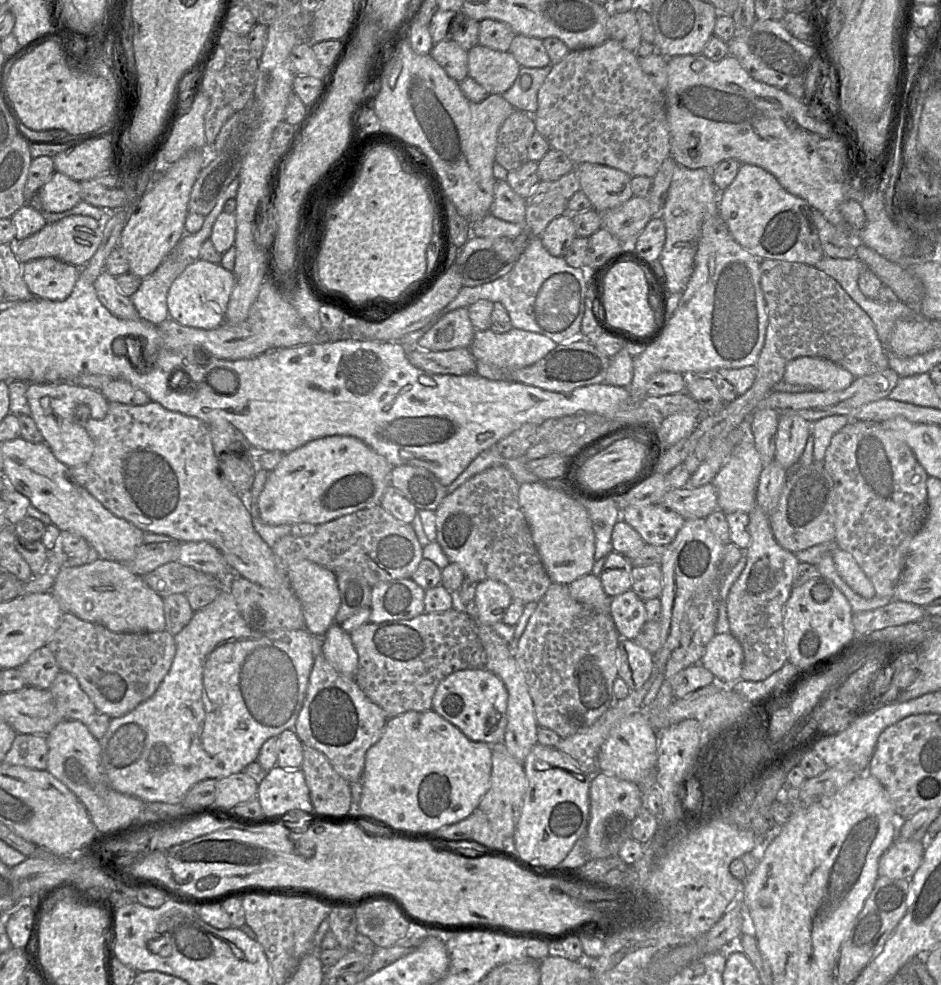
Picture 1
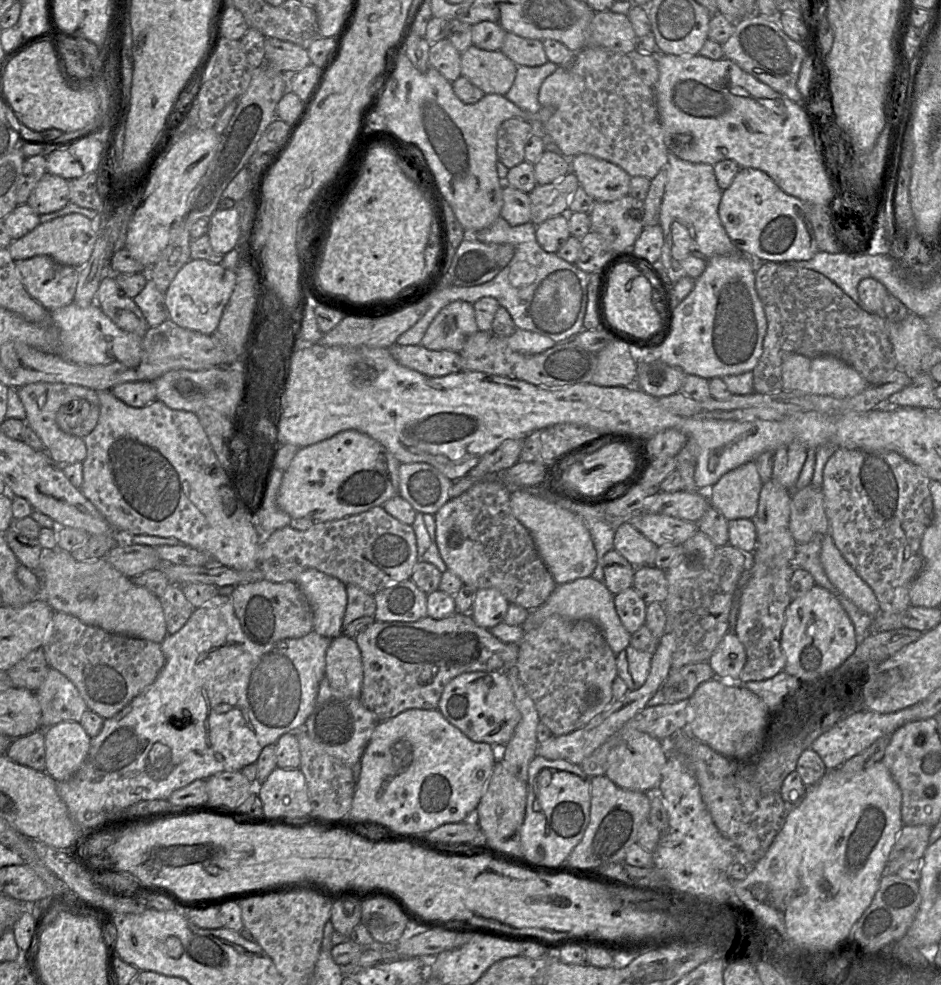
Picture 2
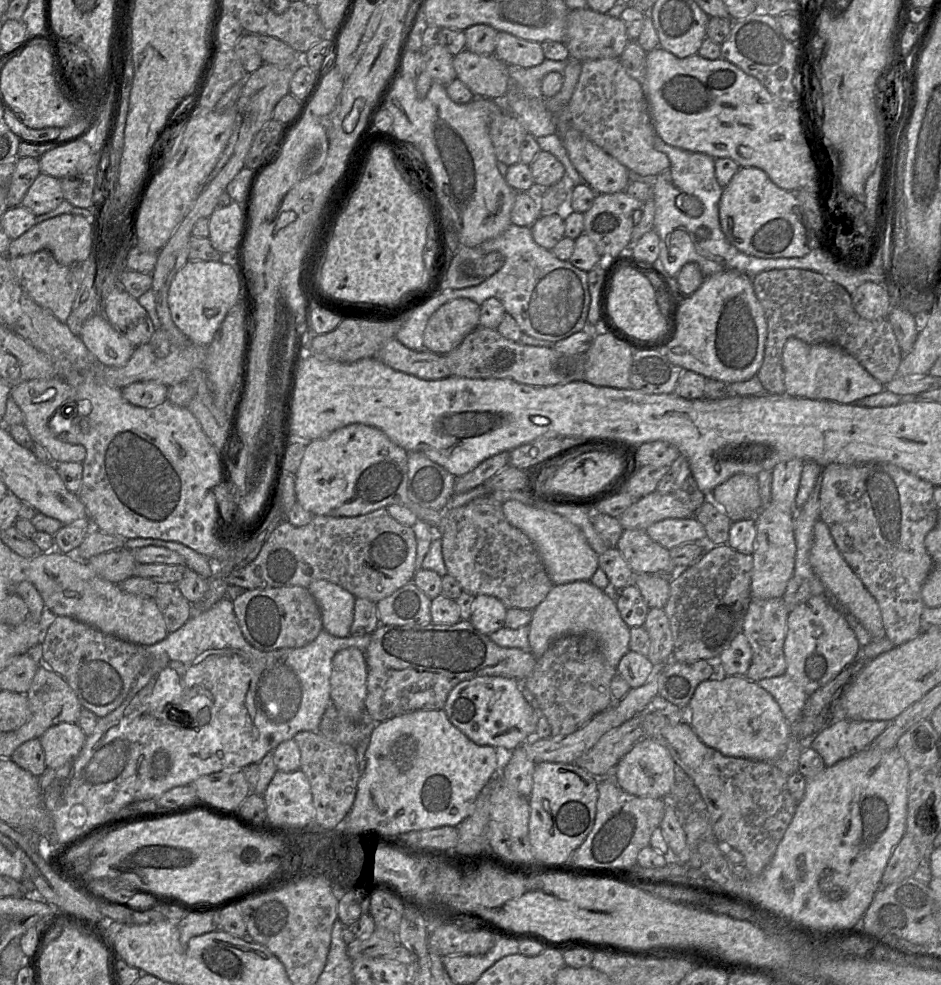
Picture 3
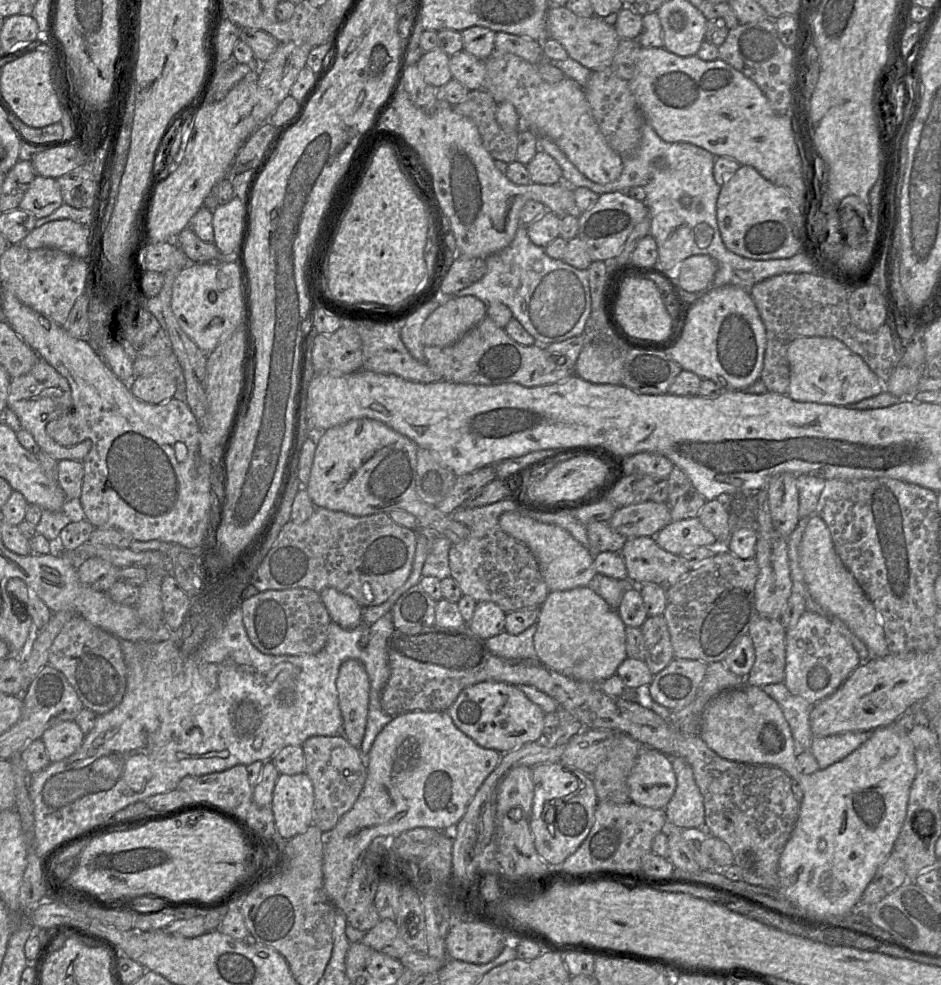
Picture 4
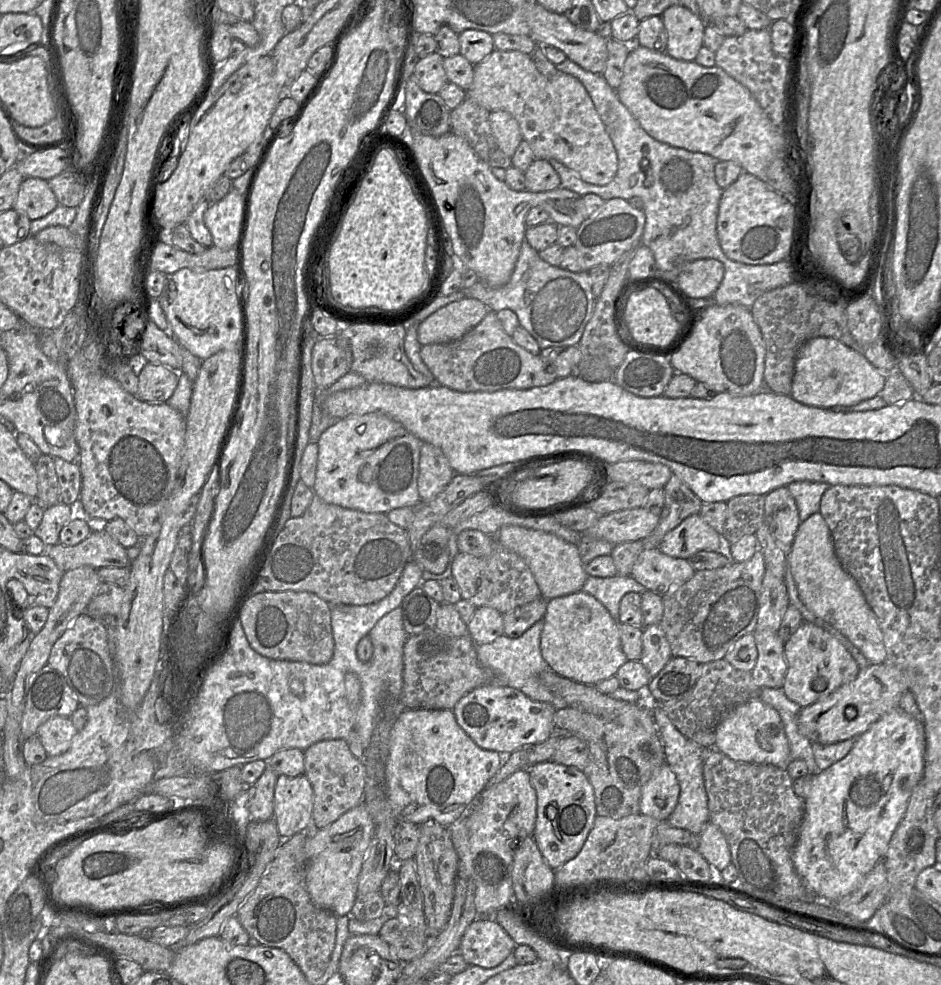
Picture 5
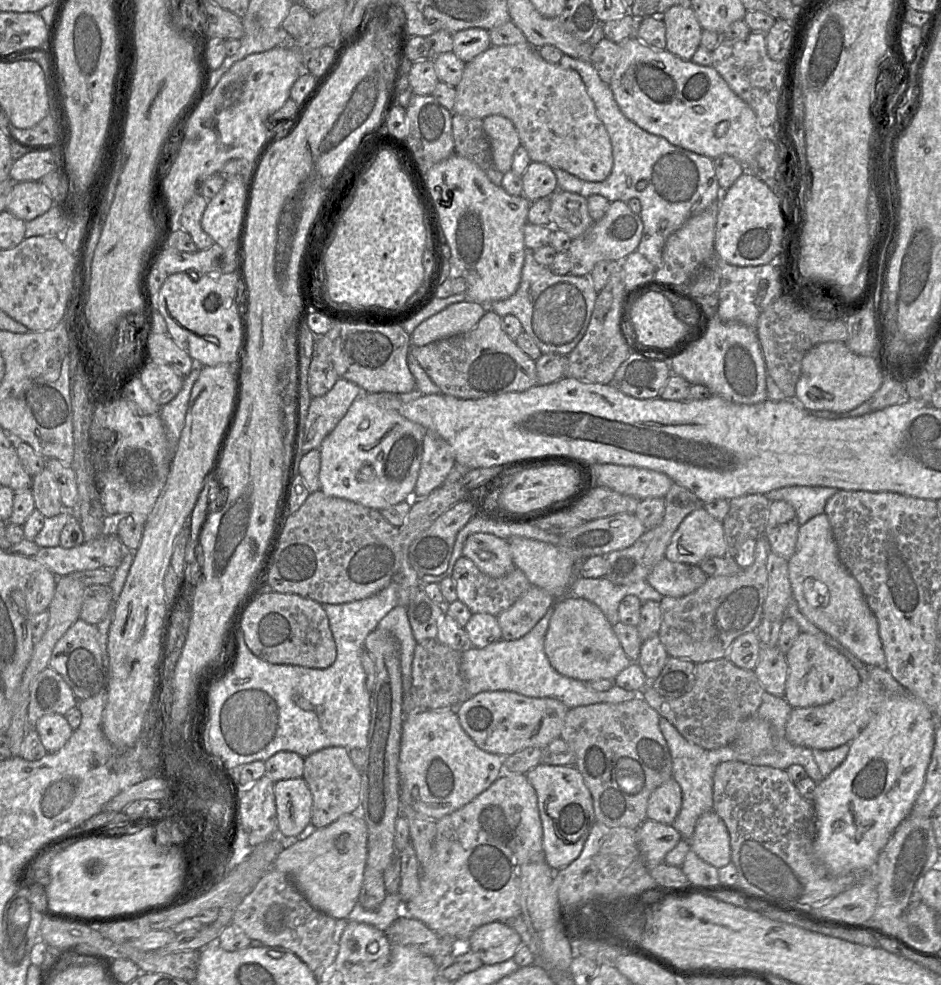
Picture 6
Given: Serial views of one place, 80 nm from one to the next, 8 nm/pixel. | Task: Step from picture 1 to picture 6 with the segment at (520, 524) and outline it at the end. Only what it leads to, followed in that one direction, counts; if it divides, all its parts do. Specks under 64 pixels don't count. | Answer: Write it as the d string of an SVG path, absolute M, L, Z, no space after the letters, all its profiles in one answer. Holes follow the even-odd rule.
M461 556L455 563L451 575L456 583L458 600L475 613L489 613L498 616L513 605L532 586L525 573L515 568L506 575L494 578L482 573L472 560Z

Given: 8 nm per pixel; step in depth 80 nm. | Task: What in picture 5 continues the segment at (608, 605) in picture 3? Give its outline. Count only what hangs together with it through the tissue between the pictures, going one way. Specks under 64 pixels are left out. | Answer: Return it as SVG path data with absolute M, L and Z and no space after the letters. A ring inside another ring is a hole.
M584 591L548 600L544 627L540 637L540 649L544 660L557 674L586 685L596 685L601 680L615 676L628 660L622 650L619 620L615 620L606 607L594 596Z

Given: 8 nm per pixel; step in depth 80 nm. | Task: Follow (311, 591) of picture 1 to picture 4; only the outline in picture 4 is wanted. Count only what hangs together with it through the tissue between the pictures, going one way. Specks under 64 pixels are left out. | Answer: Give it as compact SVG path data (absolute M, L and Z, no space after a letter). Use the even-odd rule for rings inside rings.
M333 587L322 589L319 594L331 621L344 629L353 629L362 623L362 607L354 598Z

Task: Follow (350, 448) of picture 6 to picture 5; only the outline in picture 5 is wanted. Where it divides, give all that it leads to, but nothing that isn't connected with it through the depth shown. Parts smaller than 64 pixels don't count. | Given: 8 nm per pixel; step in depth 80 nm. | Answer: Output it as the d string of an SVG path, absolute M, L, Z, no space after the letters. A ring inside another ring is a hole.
M382 413L350 415L327 428L318 439L318 458L312 490L322 501L365 513L387 514L401 507L414 508L421 502L417 489L422 441L402 424Z

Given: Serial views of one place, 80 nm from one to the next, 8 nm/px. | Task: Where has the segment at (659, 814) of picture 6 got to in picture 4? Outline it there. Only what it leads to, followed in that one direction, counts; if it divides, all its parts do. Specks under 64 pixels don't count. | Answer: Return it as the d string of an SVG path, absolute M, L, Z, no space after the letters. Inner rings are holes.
M647 747L638 756L626 782L633 803L665 809L676 789L676 775L671 758Z

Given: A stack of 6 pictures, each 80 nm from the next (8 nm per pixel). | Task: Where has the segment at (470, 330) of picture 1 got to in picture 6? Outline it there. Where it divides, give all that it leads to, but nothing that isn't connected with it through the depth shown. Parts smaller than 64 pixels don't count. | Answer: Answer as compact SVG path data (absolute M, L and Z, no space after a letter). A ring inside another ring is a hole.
M473 300L448 305L421 322L410 335L411 347L421 347L472 330L488 307Z

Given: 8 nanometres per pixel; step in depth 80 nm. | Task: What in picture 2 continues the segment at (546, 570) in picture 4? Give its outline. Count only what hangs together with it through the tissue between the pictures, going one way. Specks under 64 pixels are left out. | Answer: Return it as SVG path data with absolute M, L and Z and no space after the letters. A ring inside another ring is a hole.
M523 489L511 493L510 507L514 517L530 532L557 585L592 575L597 565L596 549L588 529L575 513Z

